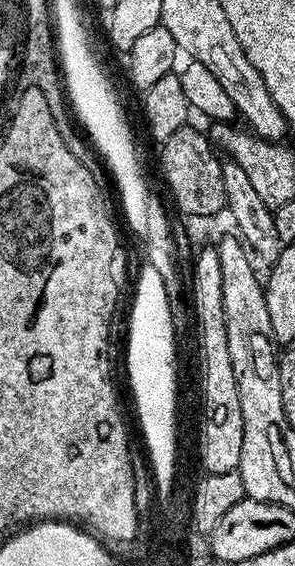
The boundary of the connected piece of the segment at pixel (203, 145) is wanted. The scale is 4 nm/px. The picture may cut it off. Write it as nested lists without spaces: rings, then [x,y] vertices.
[[[185,126],[174,132],[160,150],[160,164],[164,178],[179,210],[188,216],[208,218],[227,207],[225,200],[225,177],[222,176],[221,159],[214,151],[211,139],[192,126]]]

